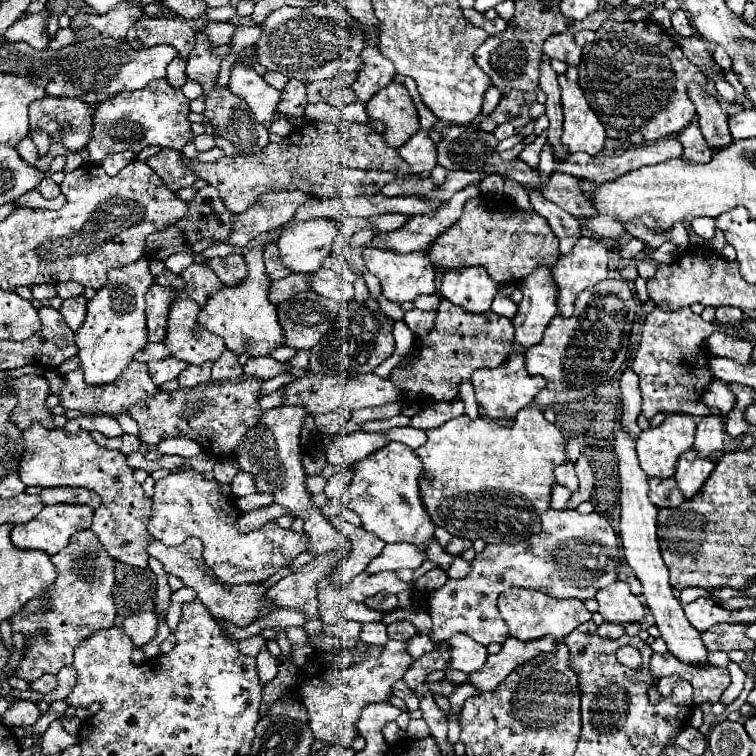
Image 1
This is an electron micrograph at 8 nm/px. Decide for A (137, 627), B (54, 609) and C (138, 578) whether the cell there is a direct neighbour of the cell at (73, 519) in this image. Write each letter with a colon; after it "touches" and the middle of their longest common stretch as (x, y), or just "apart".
A: apart
B: touches (69, 540)
C: apart

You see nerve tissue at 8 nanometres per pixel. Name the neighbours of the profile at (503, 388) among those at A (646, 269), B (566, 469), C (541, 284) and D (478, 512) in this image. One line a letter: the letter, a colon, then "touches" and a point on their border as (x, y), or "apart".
A: apart
B: apart
C: touches (518, 350)
D: touches (519, 411)

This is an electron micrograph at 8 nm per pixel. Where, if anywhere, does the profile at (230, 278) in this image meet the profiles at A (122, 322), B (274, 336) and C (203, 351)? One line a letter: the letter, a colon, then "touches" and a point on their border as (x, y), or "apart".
A: apart
B: touches (245, 278)
C: apart

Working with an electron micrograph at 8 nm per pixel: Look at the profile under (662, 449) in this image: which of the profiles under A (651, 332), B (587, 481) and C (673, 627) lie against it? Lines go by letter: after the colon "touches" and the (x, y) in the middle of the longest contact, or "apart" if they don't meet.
A: touches (683, 413)
B: apart
C: touches (638, 459)

